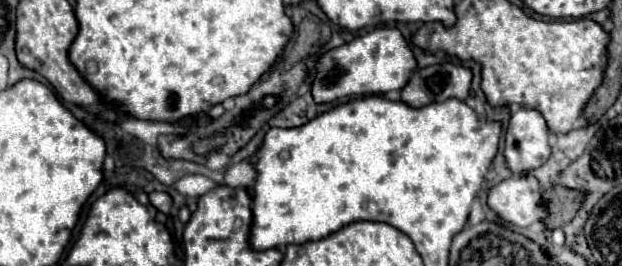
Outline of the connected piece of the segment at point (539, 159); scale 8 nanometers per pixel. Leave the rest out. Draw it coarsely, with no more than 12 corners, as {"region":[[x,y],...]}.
{"region":[[518,108],[508,124],[504,160],[512,174],[550,156],[540,112]]}

